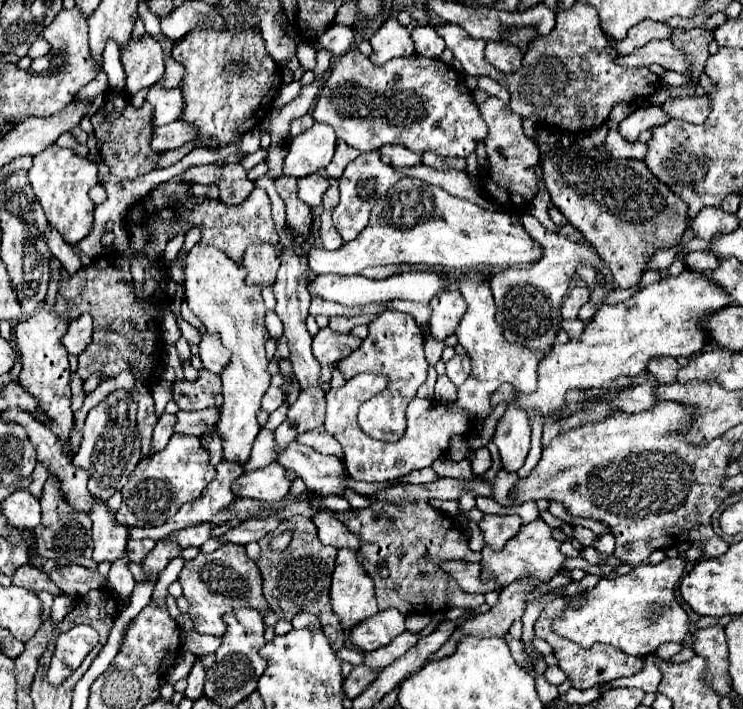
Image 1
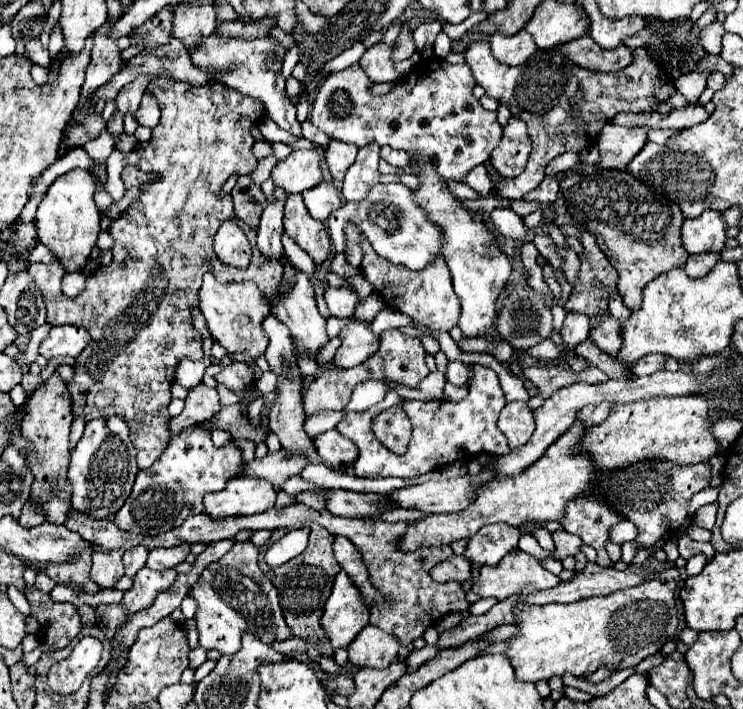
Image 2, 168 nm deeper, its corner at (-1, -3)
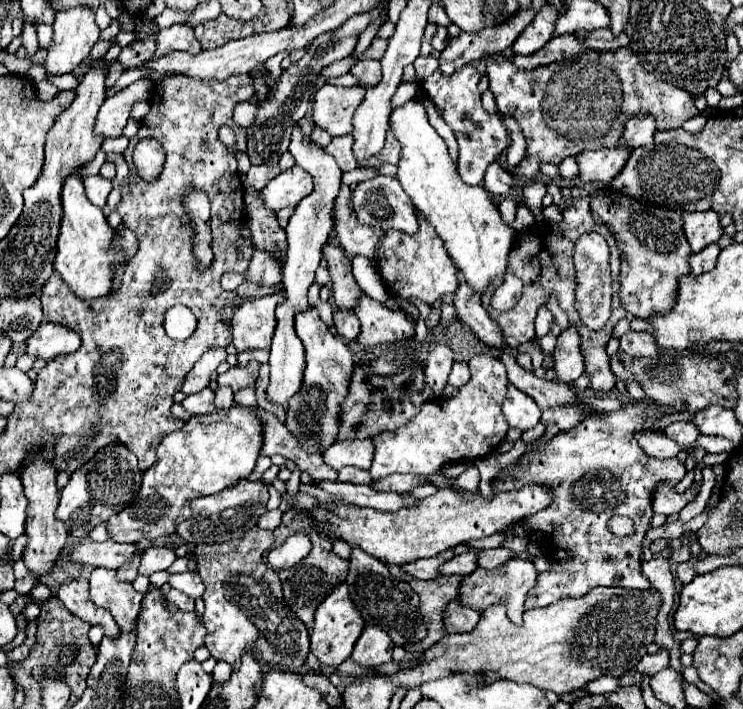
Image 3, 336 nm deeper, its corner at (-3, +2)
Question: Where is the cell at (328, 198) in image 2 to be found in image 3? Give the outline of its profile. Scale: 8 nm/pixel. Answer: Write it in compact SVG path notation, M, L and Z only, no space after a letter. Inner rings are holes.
M342 184L340 194L334 202L334 230L344 252L354 256L364 256L376 262L376 250L380 250L380 238L384 238L384 230L376 230L372 226L364 226L358 222L356 212L350 210L350 186Z

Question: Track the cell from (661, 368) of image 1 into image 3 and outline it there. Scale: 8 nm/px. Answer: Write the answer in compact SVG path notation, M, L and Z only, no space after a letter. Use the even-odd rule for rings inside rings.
M626 332L620 338L620 350L634 356L634 358L650 358L654 354L658 354L658 346L654 342L654 338L646 332Z

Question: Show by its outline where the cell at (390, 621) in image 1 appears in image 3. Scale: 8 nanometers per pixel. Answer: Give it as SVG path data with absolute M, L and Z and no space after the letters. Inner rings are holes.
M368 624L354 646L352 660L364 668L374 668L392 660L392 648L394 644L388 634L384 634L378 626Z

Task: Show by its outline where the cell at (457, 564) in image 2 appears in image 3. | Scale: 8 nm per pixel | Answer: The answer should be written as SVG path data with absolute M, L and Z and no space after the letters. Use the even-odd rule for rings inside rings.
M444 550L444 554L432 556L432 558L420 558L414 562L406 562L400 566L400 570L404 570L404 574L412 576L412 578L420 578L420 580L430 580L438 576L438 566L442 566L444 562L448 562L454 556L452 550Z

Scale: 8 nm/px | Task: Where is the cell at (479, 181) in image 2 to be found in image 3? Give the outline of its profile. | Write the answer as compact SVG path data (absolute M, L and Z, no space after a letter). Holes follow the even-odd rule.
M496 162L488 166L486 170L486 176L484 176L484 188L494 194L494 196L506 196L512 192L512 188L516 188L516 182L514 178L504 170L500 168Z

